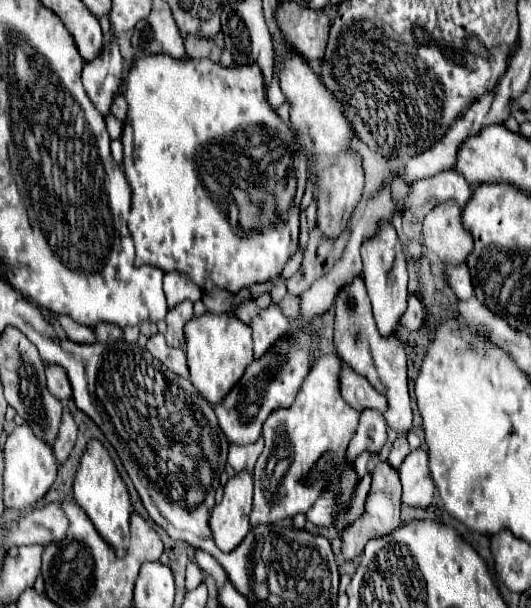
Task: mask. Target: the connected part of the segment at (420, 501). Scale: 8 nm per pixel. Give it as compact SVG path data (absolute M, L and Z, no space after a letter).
M425 449L411 451L399 469L399 477L403 487L401 493L403 505L427 509L435 493L435 485L427 467L427 451Z

